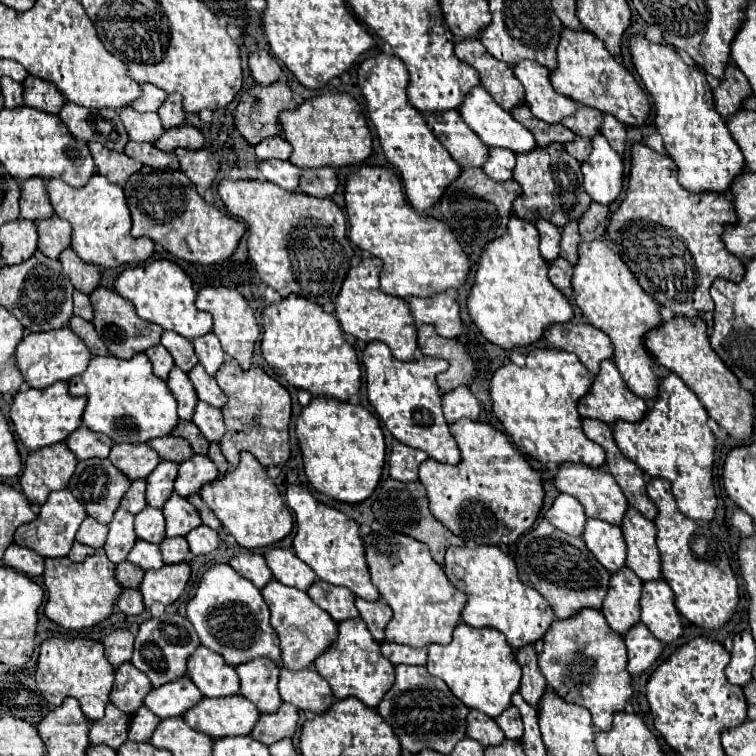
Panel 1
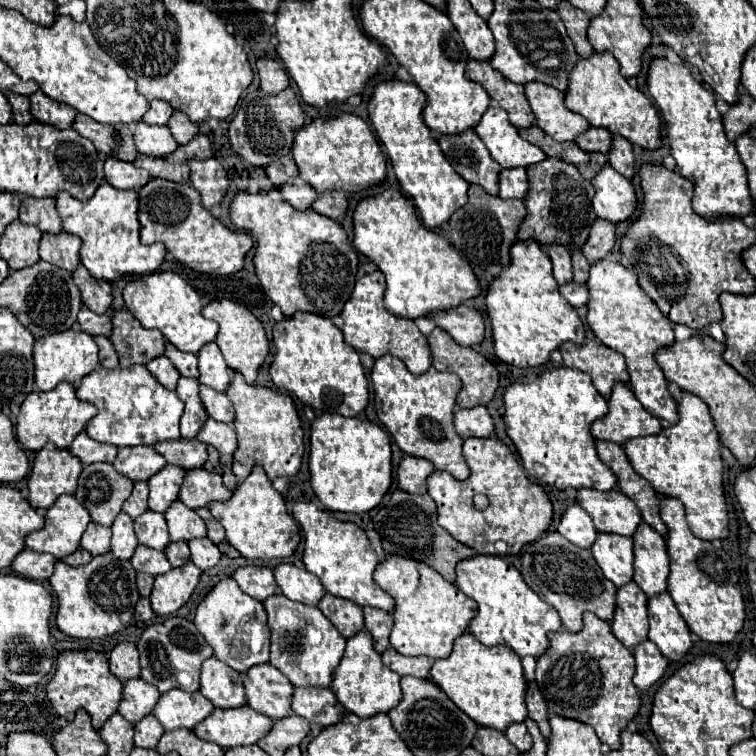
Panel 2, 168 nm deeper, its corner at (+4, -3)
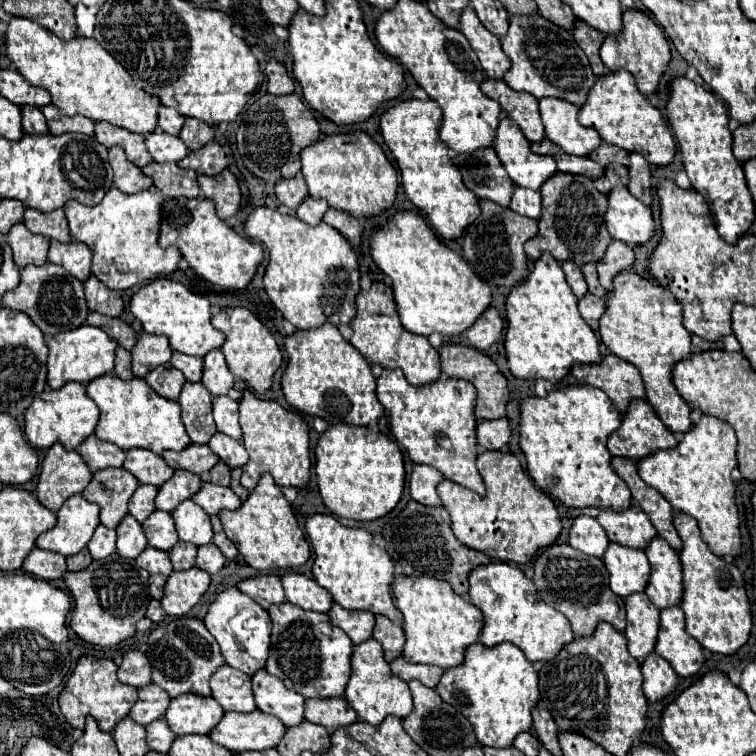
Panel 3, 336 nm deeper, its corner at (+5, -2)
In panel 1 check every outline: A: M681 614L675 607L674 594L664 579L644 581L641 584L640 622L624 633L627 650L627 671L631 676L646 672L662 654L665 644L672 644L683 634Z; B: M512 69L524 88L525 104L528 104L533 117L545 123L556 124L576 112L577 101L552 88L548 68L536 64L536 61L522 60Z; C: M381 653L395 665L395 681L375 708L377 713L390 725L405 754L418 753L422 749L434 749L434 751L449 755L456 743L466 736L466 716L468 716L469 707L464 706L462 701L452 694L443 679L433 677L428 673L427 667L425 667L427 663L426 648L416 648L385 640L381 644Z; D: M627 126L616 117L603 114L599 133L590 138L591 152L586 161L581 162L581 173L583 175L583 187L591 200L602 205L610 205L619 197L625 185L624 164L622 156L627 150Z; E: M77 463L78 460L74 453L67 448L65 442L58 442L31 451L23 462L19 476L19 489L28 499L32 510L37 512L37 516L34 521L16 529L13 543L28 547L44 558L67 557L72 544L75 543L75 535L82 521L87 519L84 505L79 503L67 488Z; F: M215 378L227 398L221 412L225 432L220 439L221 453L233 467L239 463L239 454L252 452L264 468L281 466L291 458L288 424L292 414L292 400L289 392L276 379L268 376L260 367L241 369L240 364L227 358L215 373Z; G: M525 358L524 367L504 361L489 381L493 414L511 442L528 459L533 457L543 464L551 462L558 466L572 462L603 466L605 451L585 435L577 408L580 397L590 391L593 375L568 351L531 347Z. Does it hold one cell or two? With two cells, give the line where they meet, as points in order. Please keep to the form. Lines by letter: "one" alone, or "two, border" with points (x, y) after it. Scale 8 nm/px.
A: two, border (640, 622), (652, 633), (664, 644)
B: one
C: two, border (395, 665), (405, 663), (422, 664), (424, 666)
D: two, border (599, 133), (610, 145), (621, 157)
E: two, border (66, 488), (52, 490), (45, 498), (38, 512)
F: one
G: one

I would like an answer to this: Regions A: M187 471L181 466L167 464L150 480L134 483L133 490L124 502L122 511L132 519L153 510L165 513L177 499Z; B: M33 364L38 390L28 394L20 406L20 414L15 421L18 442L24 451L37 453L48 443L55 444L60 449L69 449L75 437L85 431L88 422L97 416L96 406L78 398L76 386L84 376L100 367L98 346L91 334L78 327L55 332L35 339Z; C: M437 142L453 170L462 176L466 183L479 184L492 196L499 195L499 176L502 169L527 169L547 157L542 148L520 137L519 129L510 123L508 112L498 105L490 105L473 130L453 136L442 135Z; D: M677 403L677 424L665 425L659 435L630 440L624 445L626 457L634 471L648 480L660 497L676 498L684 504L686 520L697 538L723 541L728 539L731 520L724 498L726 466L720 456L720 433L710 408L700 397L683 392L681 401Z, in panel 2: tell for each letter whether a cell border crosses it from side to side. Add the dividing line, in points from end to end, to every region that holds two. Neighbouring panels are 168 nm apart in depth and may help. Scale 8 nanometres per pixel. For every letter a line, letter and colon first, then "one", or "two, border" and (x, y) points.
A: two, border (147, 481), (147, 503), (149, 508)
B: two, border (75, 386), (69, 382), (61, 382), (50, 390), (38, 390)
C: two, border (473, 128), (491, 157), (503, 168)
D: one

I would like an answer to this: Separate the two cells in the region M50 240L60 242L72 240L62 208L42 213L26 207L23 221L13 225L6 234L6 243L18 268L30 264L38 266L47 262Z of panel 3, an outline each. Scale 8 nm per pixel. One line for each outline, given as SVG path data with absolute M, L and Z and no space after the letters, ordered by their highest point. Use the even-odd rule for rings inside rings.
M26 207L22 222L32 233L44 235L44 237L48 237L50 240L60 242L72 240L64 209L62 208L42 213L41 211L33 210L31 207Z
M23 222L11 227L6 234L6 243L12 251L14 263L18 268L30 264L38 266L47 262L50 239L32 233Z

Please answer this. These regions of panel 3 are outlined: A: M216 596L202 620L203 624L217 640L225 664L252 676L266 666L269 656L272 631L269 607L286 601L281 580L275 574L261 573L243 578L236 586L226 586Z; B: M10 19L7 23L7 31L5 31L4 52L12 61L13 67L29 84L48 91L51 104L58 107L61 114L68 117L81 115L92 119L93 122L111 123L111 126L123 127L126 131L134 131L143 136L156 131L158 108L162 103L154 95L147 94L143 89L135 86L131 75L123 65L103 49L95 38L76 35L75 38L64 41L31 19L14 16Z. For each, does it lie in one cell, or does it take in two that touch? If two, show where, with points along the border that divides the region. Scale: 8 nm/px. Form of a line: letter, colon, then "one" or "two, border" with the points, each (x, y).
A: two, border (236, 585), (242, 592), (267, 610)
B: one

